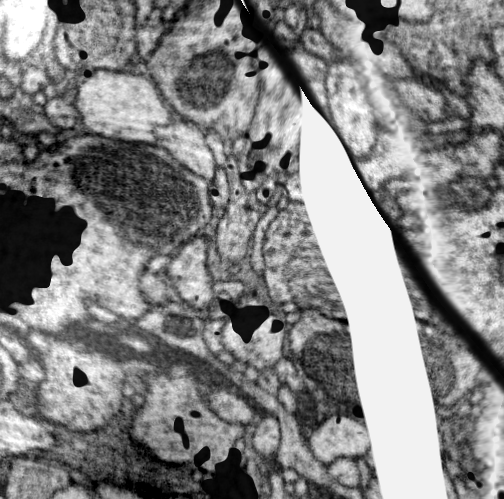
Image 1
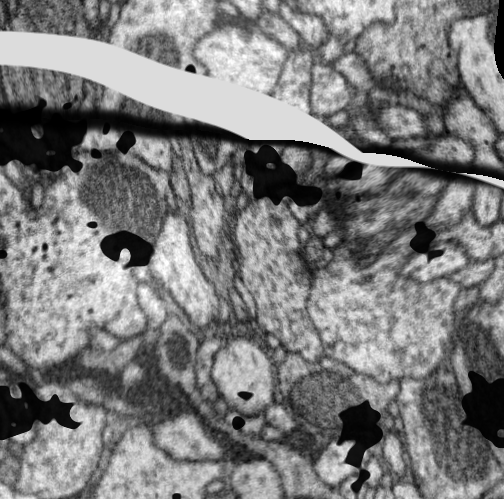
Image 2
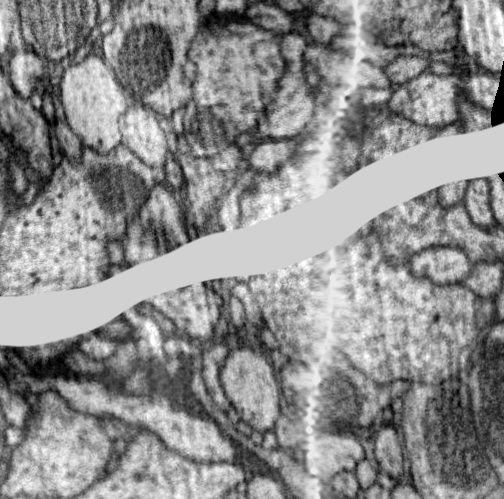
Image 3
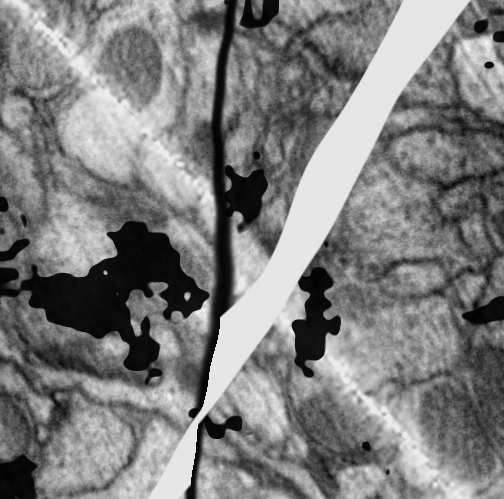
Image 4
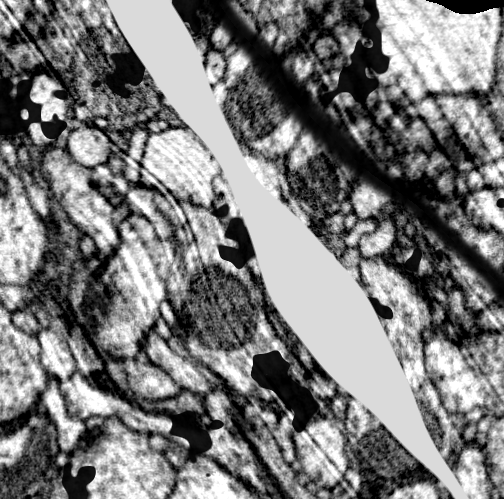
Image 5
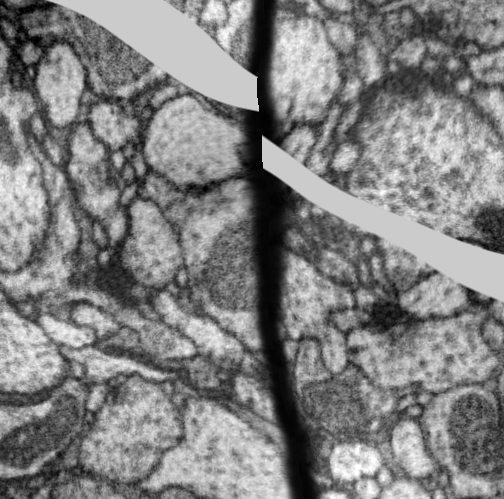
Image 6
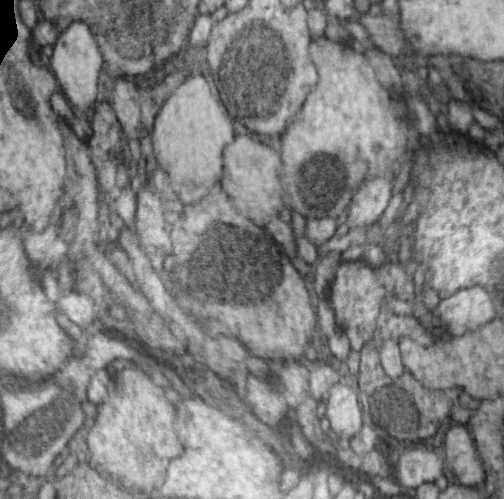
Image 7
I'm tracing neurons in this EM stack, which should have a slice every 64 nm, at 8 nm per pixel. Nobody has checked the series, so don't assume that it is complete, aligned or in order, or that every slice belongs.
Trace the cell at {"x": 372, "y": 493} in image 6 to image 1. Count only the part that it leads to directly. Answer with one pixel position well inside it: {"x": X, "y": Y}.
{"x": 344, "y": 471}

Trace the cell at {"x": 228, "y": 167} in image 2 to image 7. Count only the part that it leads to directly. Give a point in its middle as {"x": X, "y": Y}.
{"x": 319, "y": 231}

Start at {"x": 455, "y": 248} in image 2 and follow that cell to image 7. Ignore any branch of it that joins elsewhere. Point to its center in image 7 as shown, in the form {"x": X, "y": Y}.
{"x": 466, "y": 309}

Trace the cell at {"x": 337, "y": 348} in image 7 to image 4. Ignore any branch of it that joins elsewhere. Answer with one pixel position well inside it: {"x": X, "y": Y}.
{"x": 271, "y": 346}

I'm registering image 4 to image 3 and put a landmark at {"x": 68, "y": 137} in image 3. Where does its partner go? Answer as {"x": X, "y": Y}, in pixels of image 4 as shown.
{"x": 61, "y": 159}

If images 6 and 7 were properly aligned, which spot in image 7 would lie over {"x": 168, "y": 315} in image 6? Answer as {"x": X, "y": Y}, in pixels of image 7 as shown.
{"x": 157, "y": 297}

